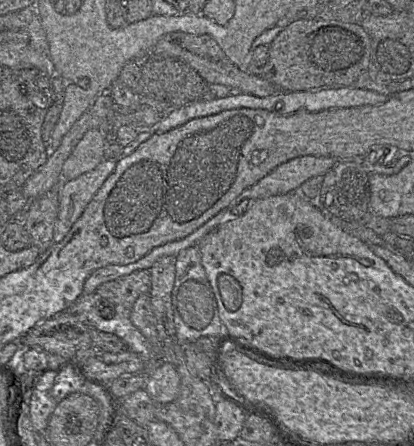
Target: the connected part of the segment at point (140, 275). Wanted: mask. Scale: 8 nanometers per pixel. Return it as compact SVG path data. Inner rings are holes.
M142 269L101 284L95 293L108 301L101 305L121 305L131 310L136 299L142 294L149 294L150 290L150 269Z

